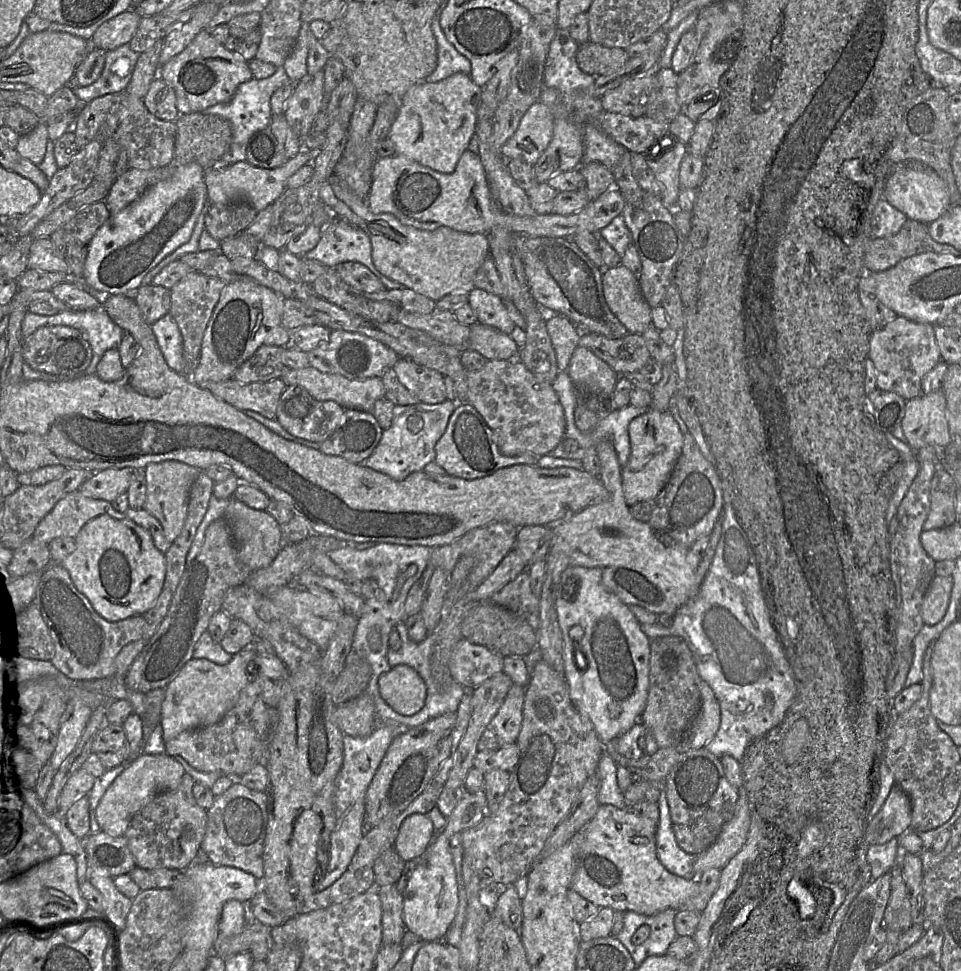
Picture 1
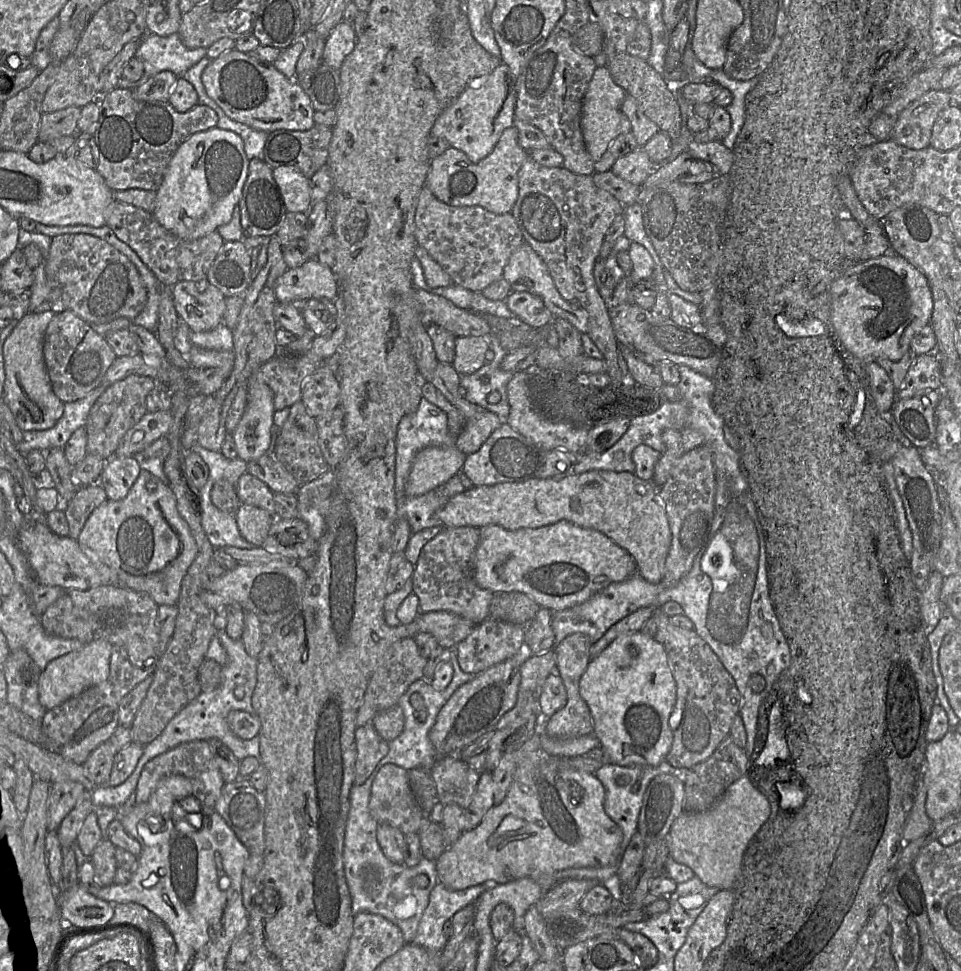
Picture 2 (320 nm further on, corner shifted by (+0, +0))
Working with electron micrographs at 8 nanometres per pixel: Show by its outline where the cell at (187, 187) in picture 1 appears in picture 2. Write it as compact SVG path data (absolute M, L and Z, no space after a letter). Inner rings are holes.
M215 126L191 135L177 149L163 182L156 190L155 207L152 211L154 218L166 230L184 240L195 240L217 231L231 220L234 208L239 203L248 175L249 162L242 138L232 131Z

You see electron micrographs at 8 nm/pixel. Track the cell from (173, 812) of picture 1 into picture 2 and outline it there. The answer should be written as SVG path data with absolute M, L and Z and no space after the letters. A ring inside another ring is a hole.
M208 740L190 741L158 755L144 766L134 794L134 803L141 804L146 802L158 783L171 775L182 775L189 778L193 785L192 795L206 808L214 808L225 784Z

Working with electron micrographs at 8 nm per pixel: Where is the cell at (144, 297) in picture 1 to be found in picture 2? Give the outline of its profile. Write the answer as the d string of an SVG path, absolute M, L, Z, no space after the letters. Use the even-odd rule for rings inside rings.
M136 374L109 385L92 406L84 426L88 453L104 461L113 458L124 434L149 411L149 395L158 385L153 378Z

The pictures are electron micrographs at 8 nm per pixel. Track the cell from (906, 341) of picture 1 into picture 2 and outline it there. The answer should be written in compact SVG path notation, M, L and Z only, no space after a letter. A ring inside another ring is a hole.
M934 353L918 355L896 391L897 399L909 399L923 392L942 389L942 370Z

